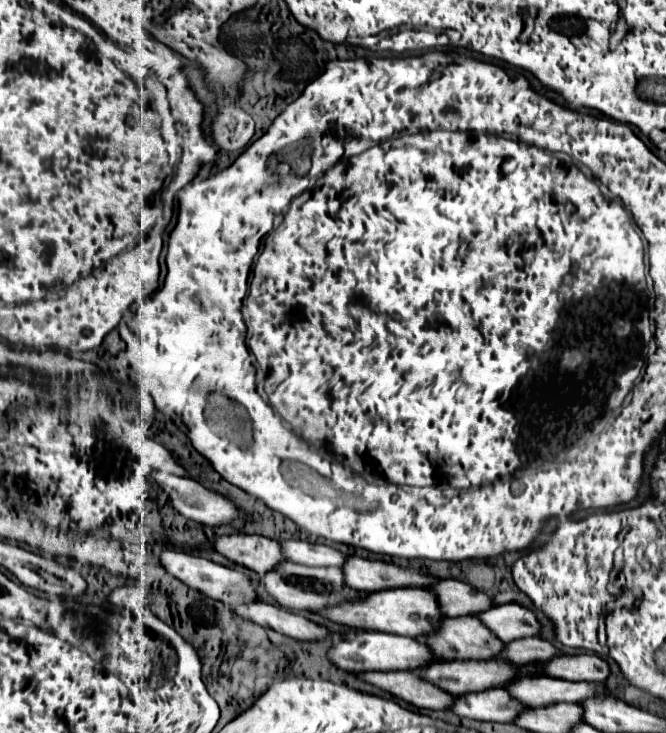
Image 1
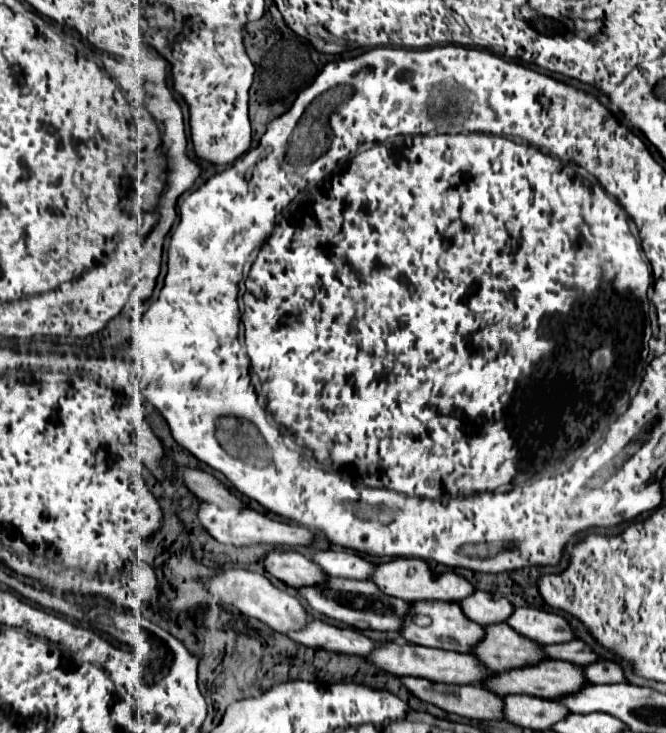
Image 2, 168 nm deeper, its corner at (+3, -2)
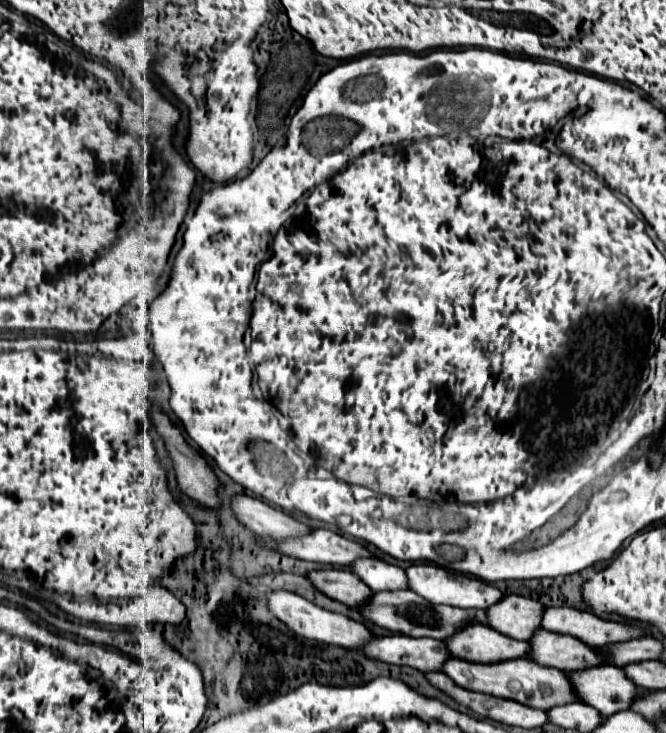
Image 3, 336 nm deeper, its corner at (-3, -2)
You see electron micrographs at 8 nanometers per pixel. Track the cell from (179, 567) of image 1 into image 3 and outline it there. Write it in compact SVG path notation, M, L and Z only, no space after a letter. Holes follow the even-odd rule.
M265 590L265 596L267 596L269 612L277 620L287 624L287 628L291 632L295 632L297 636L317 640L317 642L325 642L325 644L337 644L337 646L343 646L343 648L349 648L349 650L361 648L361 644L371 638L371 632L361 622L355 622L355 620L351 620L343 614L323 610L317 604L305 600L299 594L293 594L293 592L287 592L287 590Z

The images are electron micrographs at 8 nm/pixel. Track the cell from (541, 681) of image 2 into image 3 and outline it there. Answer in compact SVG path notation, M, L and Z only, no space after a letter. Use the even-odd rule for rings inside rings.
M613 664L569 672L567 676L571 676L571 684L575 684L575 694L579 700L593 706L603 716L627 710L637 694L643 692L625 678L623 668Z

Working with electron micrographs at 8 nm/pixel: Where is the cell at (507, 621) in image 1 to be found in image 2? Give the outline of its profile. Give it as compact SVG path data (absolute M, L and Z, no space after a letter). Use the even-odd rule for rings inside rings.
M517 608L507 624L545 646L575 640L575 632L563 616L537 608Z

